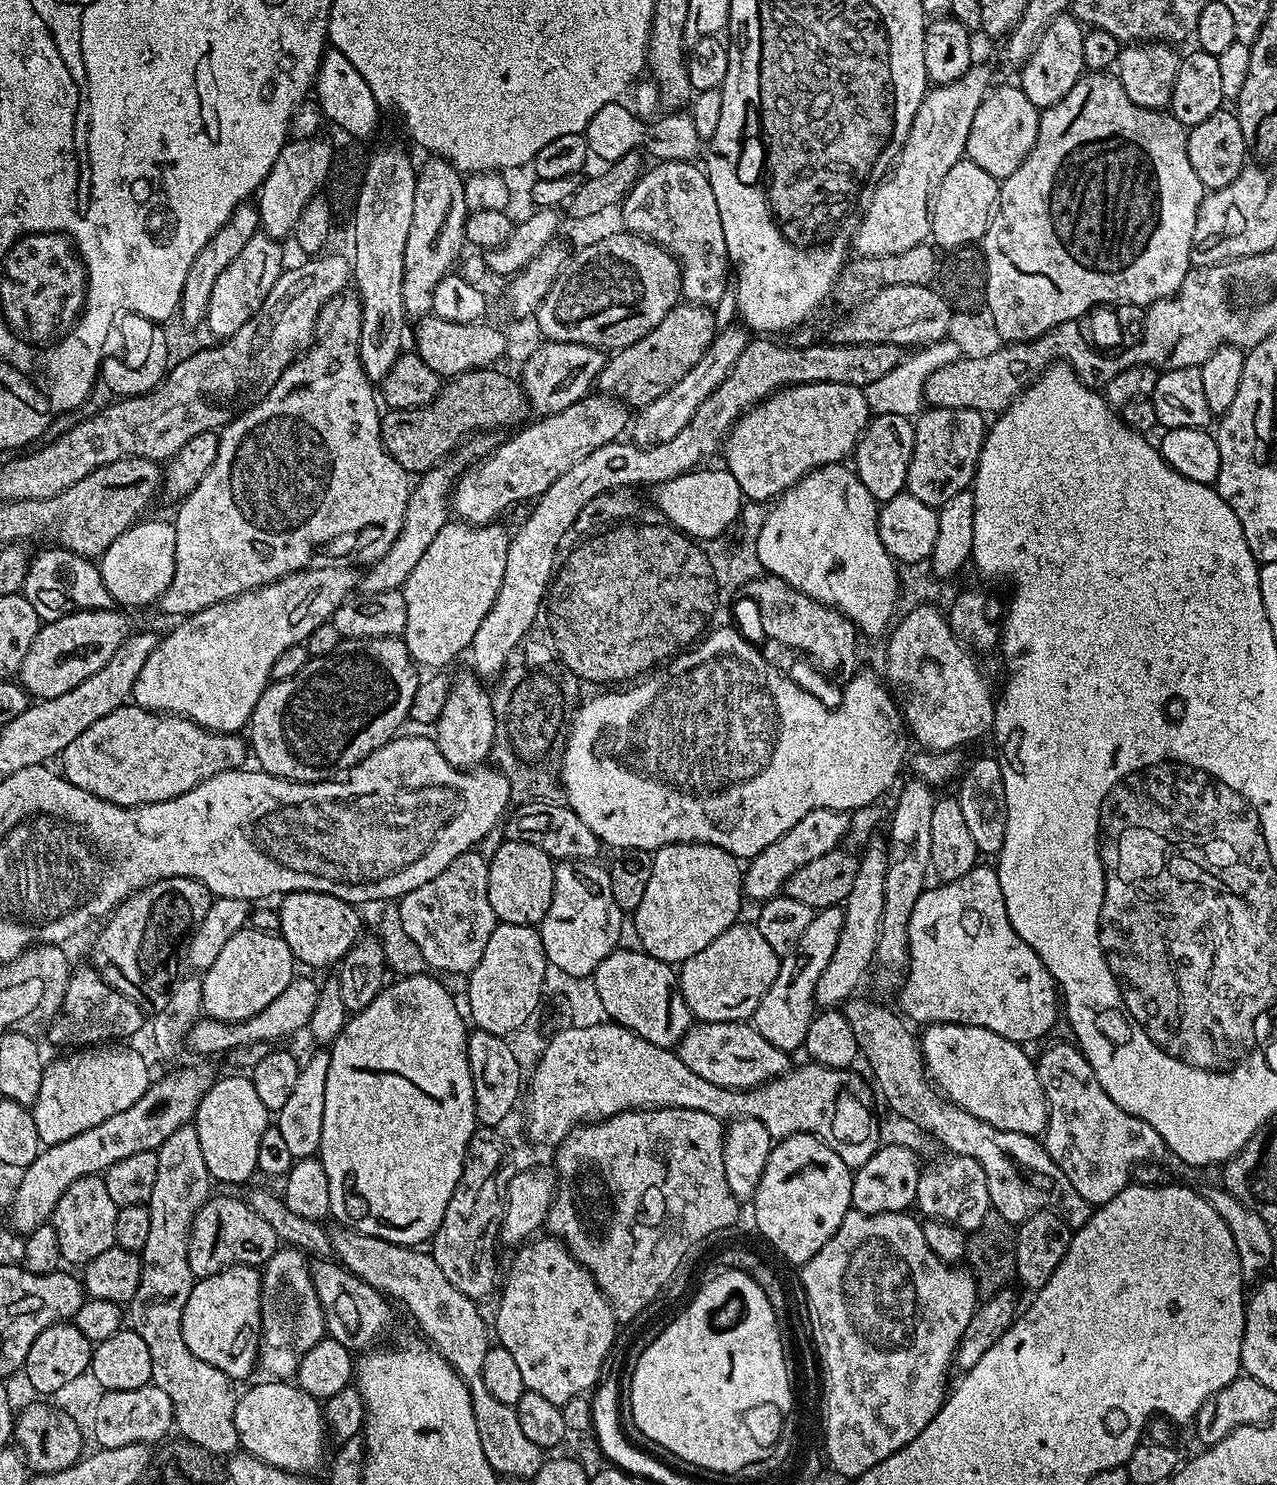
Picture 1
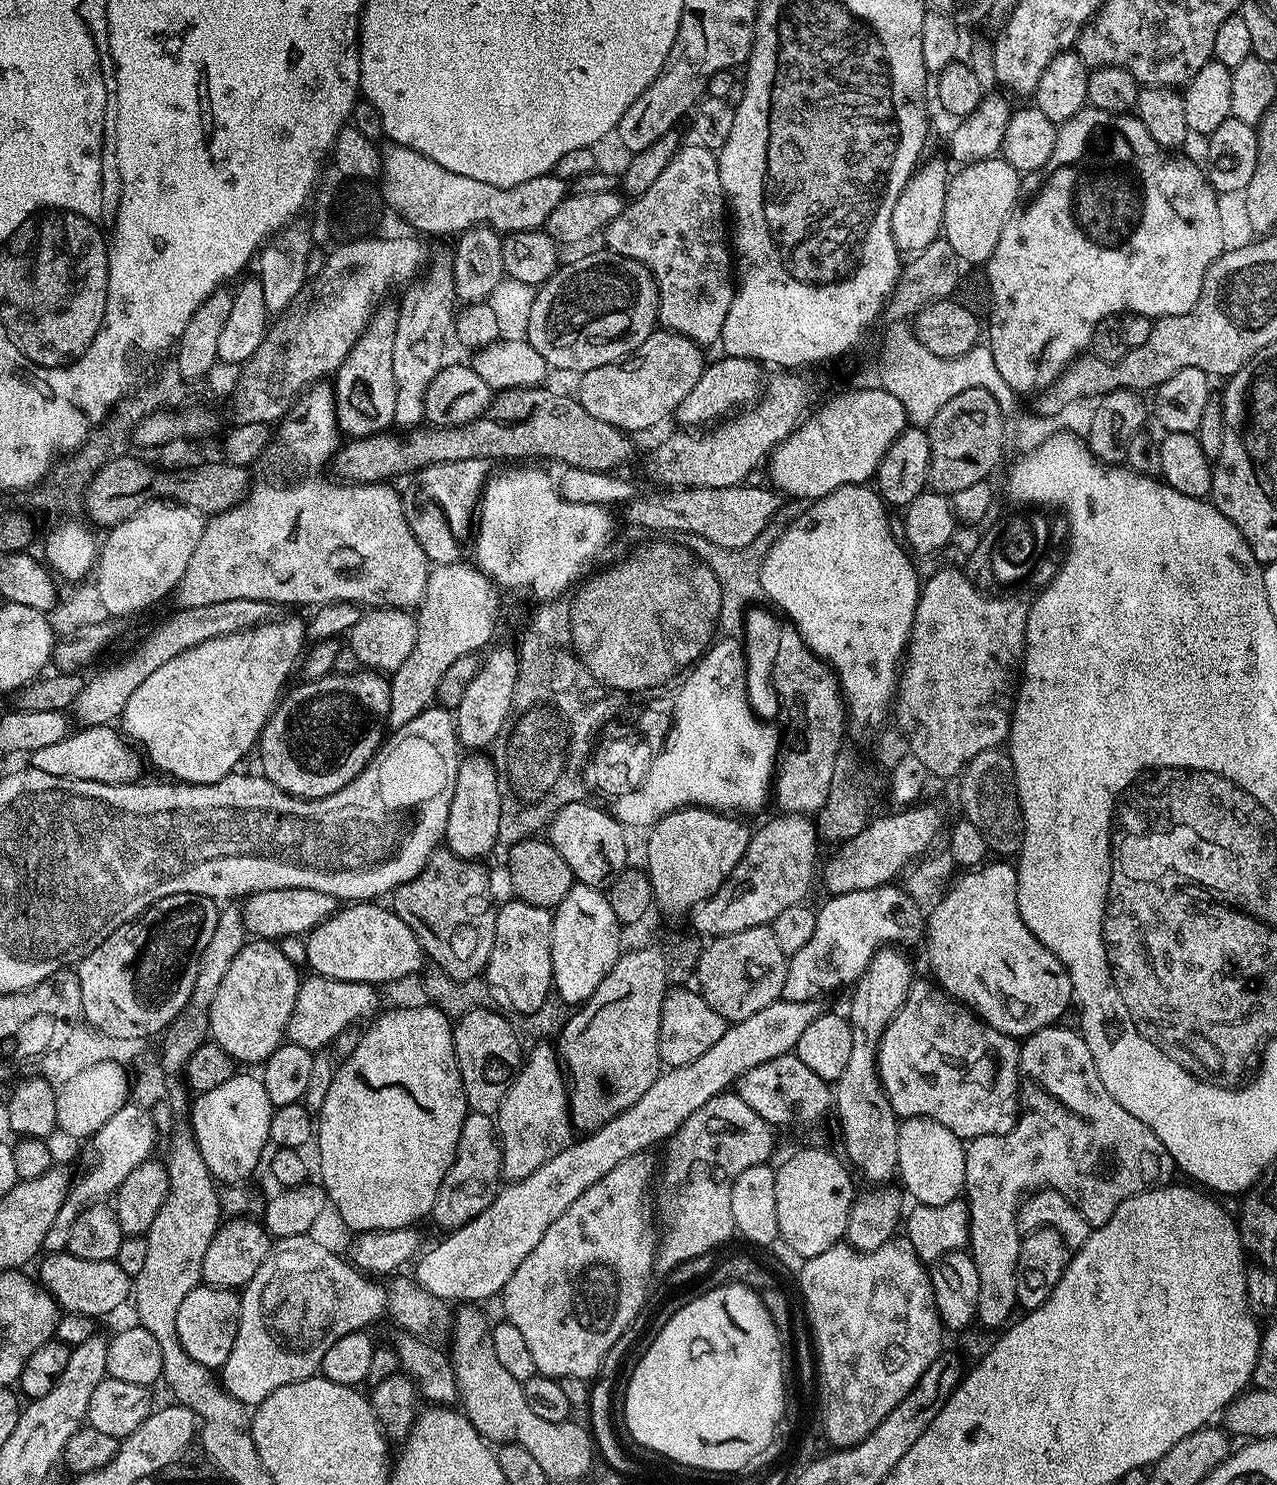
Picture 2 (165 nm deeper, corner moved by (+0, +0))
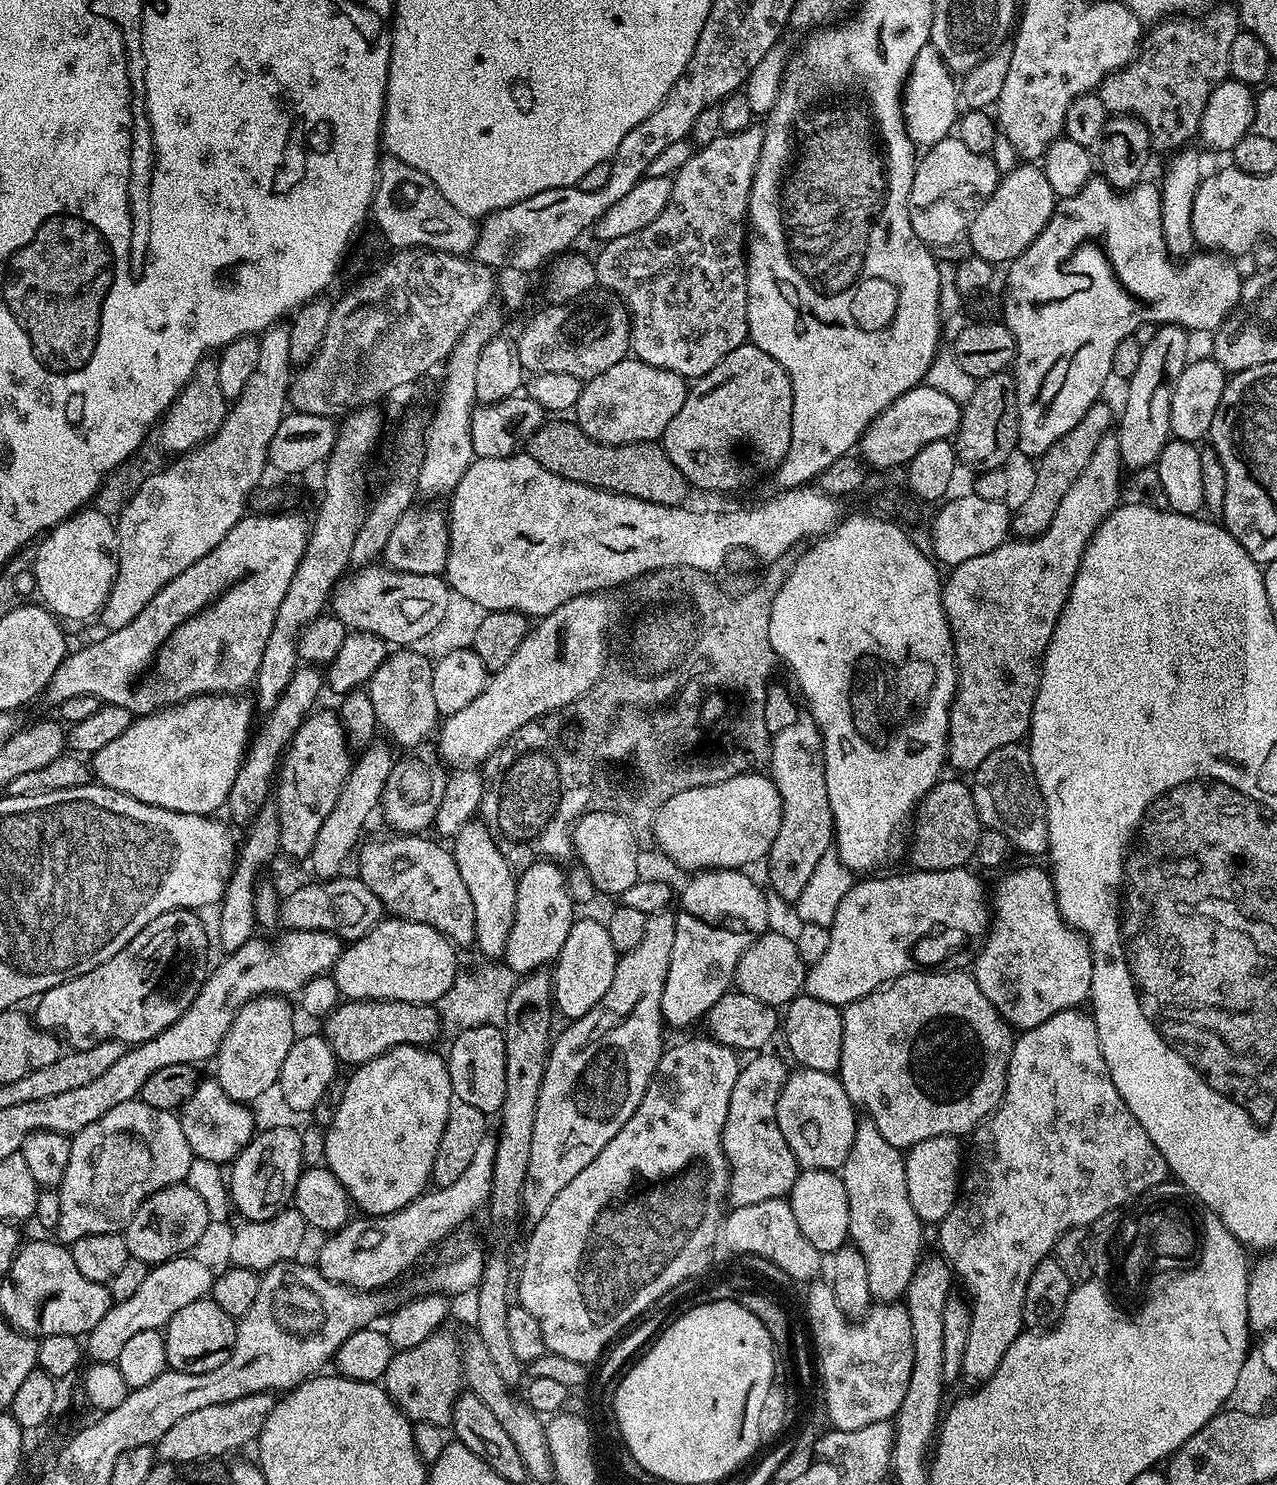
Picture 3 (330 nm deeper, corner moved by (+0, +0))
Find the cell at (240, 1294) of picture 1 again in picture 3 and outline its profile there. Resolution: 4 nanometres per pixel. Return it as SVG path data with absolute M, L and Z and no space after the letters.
M211 1298L190 1302L190 1306L182 1306L182 1310L178 1310L178 1314L174 1314L174 1318L170 1318L170 1322L163 1329L169 1369L186 1374L206 1374L210 1370L218 1370L218 1366L222 1366L222 1362L226 1362L226 1358L230 1358L234 1350L236 1325L234 1317L226 1314L226 1310L222 1310L222 1306L218 1306Z

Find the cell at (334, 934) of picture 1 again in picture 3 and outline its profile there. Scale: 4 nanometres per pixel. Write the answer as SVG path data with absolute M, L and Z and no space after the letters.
M384 918L341 951L330 975L344 1000L393 1000L435 1005L456 980L457 945L413 920Z

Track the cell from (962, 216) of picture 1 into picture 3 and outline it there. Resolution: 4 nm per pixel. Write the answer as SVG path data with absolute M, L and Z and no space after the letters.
M1020 162L1017 165L1017 168L1001 175L994 194L990 194L988 201L980 207L966 233L974 255L993 266L1004 266L1018 259L1030 242L1042 234L1058 208L1057 194L1050 186L1050 178L1046 178L1043 167L1036 162Z

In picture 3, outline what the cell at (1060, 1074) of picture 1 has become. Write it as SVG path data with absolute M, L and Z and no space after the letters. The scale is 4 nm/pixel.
M1069 1010L1067 1012L1059 1012L1050 1018L1046 1018L1046 1022L1042 1022L1036 1028L1025 1028L1015 1037L1012 1053L1010 1054L1010 1062L1008 1063L1008 1077L1006 1078L1006 1086L1004 1087L1004 1097L1000 1099L1000 1105L997 1106L995 1112L971 1133L970 1141L972 1140L972 1161L967 1161L966 1171L962 1176L962 1187L959 1189L956 1204L948 1211L946 1219L940 1221L938 1231L940 1231L940 1249L939 1255L947 1260L948 1267L952 1269L955 1279L964 1283L963 1291L966 1293L967 1299L970 1301L972 1309L972 1325L970 1326L970 1334L966 1338L966 1354L964 1355L964 1370L963 1375L969 1376L975 1382L983 1382L988 1380L994 1374L994 1370L998 1370L998 1362L1002 1362L1002 1358L1006 1354L1006 1350L1010 1350L1010 1342L1014 1342L1014 1338L1018 1338L1024 1328L1024 1299L1026 1298L1026 1282L1030 1282L1030 1274L1034 1274L1034 1266L1038 1266L1038 1262L1049 1259L1050 1253L1055 1249L1058 1238L1063 1232L1068 1232L1072 1228L1084 1228L1096 1223L1098 1218L1102 1218L1110 1210L1121 1208L1126 1203L1131 1203L1137 1196L1142 1196L1156 1190L1156 1187L1163 1182L1164 1179L1169 1179L1170 1173L1166 1162L1162 1158L1162 1154L1158 1150L1158 1146L1154 1146L1154 1142L1150 1142L1150 1134L1146 1134L1146 1130L1142 1130L1142 1126L1138 1122L1138 1118L1134 1118L1134 1114L1130 1114L1130 1106L1126 1106L1126 1102L1122 1098L1122 1094L1118 1094L1118 1086L1114 1086L1114 1078L1110 1078L1110 1070L1106 1066L1106 1062L1102 1058L1102 1046L1098 1038L1098 1030L1096 1024L1092 1021L1091 1015L1084 1010Z

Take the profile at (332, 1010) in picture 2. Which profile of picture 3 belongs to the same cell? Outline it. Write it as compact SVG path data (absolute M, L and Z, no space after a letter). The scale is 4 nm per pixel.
M344 1000L336 1005L329 1016L323 1017L322 1035L328 1045L334 1050L337 1061L341 1065L359 1066L386 1054L391 1048L403 1044L418 1044L421 1046L435 1045L435 1040L442 1033L441 1013L430 1004L411 1004L410 1002L394 1002L393 1000Z

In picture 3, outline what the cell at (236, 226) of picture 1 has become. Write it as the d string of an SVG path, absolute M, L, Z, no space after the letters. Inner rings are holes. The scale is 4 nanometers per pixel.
M205 358L194 370L173 404L168 407L158 424L160 440L158 444L165 453L183 454L193 452L198 445L206 443L217 430L230 411L229 401L224 399L222 386L218 386L218 366L216 360ZM168 451L168 452L167 452Z

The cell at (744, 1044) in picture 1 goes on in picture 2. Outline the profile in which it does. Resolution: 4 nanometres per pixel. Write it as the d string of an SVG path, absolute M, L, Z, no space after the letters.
M795 1054L779 1056L770 1062L762 1062L762 1066L747 1072L738 1081L738 1094L765 1122L773 1126L779 1126L779 1124L812 1124L830 1112L834 1104L834 1092L829 1081L818 1078L818 1074L814 1074L814 1070L806 1067Z

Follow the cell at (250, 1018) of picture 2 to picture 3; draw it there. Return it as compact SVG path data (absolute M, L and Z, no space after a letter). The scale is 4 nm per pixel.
M280 994L255 996L240 1007L230 1030L226 1030L226 1038L222 1038L222 1046L214 1057L214 1078L239 1104L251 1105L259 1094L280 1079L282 1062L286 1062L290 1046L298 1038L296 1020L287 1003L291 1004Z

